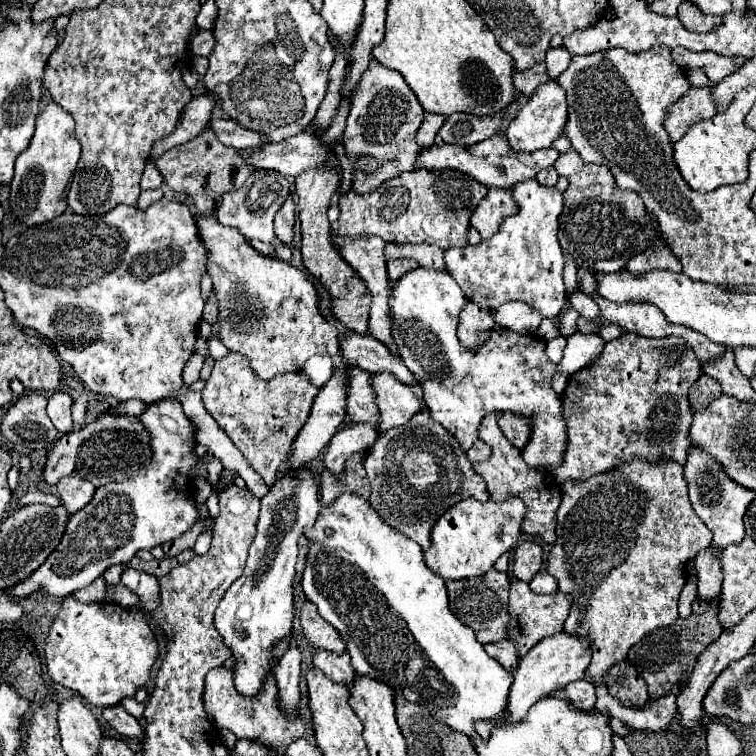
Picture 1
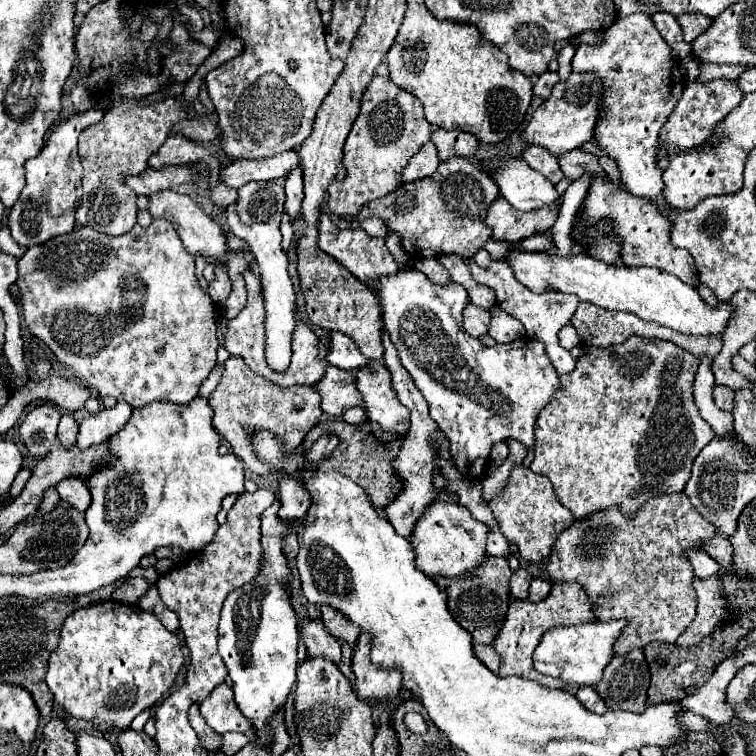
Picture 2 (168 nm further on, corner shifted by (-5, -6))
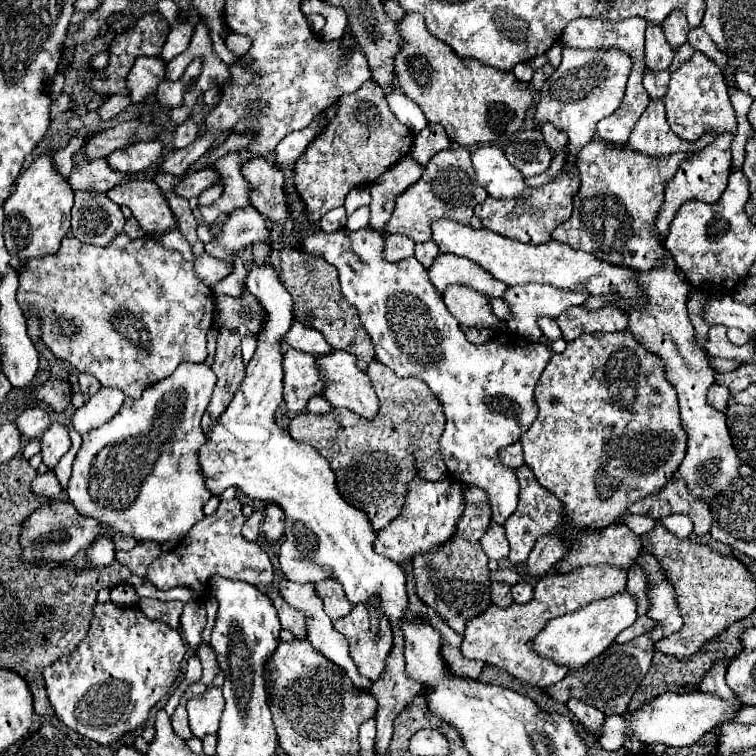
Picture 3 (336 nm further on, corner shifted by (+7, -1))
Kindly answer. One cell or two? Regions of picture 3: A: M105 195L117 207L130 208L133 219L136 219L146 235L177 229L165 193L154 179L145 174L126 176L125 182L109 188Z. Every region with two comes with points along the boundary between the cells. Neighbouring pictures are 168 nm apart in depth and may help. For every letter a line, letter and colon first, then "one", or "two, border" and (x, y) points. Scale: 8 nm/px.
A: one

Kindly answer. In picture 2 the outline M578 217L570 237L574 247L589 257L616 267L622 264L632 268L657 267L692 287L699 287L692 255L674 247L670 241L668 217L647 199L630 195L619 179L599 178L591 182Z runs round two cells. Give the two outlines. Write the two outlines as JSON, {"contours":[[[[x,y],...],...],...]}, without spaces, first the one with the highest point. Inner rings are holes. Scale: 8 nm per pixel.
{"contours":[[[[599,178],[591,182],[578,217],[588,223],[597,223],[603,218],[614,220],[616,233],[620,234],[622,240],[624,265],[632,268],[657,267],[679,277],[681,281],[692,287],[699,287],[692,255],[682,248],[674,247],[670,241],[671,223],[668,217],[663,216],[663,212],[647,199],[630,195],[619,179]]],[[[603,218],[597,223],[588,223],[578,219],[572,226],[570,237],[574,247],[589,257],[605,265],[620,267],[623,264],[622,240],[616,233],[614,220]]]]}

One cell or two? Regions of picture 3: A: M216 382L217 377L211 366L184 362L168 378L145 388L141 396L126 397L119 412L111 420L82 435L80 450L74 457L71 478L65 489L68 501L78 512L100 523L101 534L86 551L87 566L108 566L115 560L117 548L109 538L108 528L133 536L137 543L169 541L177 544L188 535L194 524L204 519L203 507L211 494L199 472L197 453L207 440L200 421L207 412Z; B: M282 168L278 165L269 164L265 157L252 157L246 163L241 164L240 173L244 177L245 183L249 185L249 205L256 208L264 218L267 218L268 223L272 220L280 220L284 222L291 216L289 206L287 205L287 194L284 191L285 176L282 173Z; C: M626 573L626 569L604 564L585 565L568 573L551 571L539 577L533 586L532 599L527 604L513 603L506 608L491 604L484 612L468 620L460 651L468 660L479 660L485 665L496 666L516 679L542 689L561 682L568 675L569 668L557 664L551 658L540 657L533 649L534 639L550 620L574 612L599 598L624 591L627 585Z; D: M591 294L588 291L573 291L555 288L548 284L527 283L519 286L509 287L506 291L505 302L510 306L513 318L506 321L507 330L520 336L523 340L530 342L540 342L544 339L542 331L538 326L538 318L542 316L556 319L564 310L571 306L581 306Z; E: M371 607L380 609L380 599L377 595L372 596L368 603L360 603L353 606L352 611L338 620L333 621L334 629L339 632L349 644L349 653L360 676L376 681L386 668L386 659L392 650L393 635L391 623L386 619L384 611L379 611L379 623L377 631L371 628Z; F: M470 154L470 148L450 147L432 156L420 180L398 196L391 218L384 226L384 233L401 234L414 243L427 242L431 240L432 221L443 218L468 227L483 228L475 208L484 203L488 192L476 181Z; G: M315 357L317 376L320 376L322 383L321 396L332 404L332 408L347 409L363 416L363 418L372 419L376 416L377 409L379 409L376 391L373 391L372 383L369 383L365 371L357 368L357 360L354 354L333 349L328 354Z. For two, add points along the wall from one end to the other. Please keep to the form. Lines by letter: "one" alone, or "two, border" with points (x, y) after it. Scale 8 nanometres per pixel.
A: one
B: one
C: one
D: one
E: one
F: one
G: one

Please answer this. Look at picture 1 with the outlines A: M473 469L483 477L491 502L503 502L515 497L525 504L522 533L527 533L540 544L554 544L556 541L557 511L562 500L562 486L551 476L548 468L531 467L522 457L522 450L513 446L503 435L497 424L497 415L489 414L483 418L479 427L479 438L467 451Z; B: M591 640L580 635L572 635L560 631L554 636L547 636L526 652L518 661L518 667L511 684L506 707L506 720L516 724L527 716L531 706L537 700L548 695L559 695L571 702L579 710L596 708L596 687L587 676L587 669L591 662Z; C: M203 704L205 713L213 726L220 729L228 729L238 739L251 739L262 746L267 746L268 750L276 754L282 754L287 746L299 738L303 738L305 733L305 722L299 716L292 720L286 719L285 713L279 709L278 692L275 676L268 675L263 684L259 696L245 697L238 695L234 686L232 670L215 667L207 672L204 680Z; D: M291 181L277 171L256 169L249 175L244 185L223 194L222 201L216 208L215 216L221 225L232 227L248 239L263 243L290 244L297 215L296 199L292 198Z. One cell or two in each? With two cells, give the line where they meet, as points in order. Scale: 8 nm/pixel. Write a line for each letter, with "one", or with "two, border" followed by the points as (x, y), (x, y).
A: two, border (478, 439), (480, 438), (490, 447), (491, 454), (485, 460), (475, 461), (472, 464)
B: two, border (590, 681), (584, 679), (572, 680), (563, 688), (562, 693)
C: one
D: two, border (290, 193), (273, 217), (273, 232), (276, 240)

